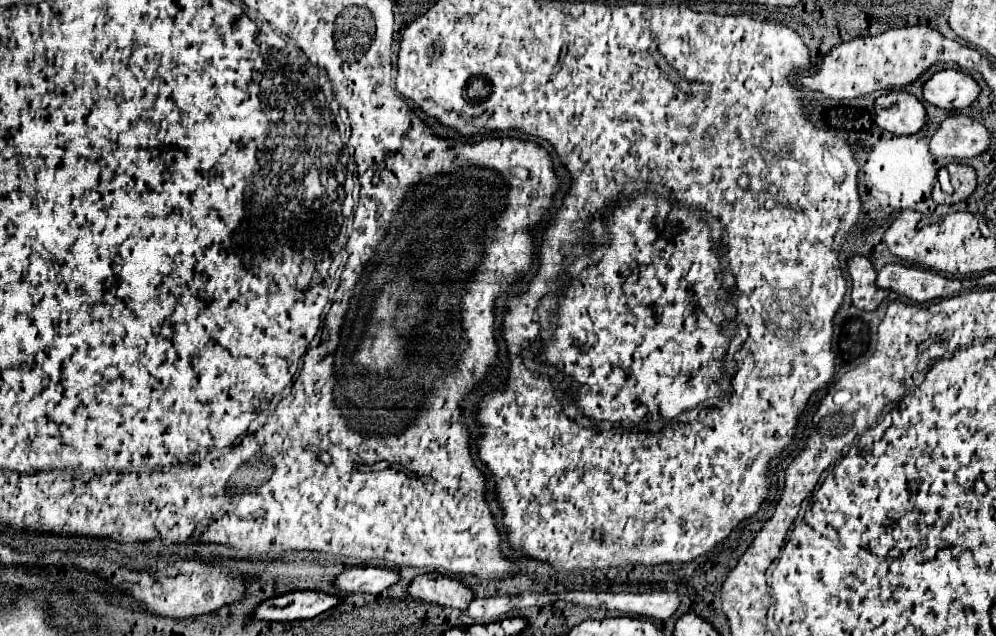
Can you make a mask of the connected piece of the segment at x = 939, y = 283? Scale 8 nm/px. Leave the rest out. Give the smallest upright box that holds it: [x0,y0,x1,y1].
[877,264,957,302]

